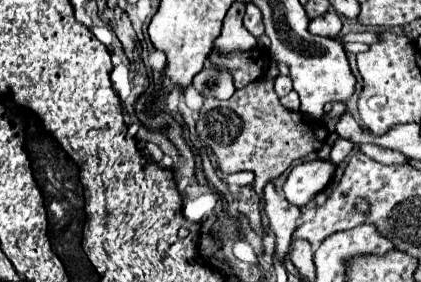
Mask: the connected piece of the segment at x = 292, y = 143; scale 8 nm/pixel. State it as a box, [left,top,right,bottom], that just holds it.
[196,77,330,236]

